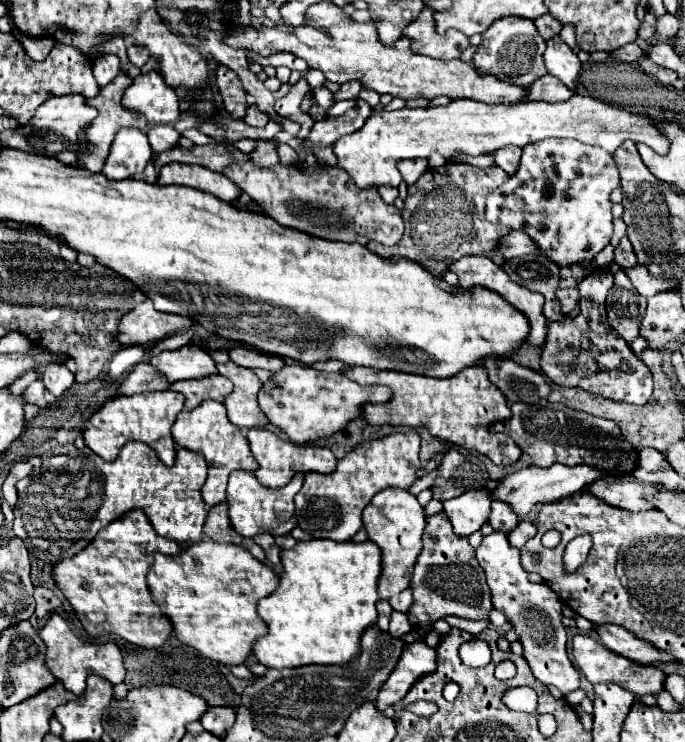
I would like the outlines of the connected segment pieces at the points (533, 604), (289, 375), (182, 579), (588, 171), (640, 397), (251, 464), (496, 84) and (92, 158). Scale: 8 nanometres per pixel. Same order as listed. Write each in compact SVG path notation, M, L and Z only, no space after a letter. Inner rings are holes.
M504 532L484 536L482 544L476 548L476 558L486 572L486 580L492 590L492 604L506 616L508 622L512 622L534 678L542 684L556 686L564 696L580 688L580 672L572 666L566 654L566 628L560 622L562 600L546 584L532 584L528 580L528 572L520 562L520 550L508 542Z
M284 366L262 384L262 390L258 392L258 406L274 426L286 432L292 442L302 444L334 434L350 420L358 418L364 404L380 404L390 396L392 392L388 388L360 386L358 382L336 372L320 372L310 366Z
M202 540L198 544L192 544L184 548L182 554L178 556L158 554L148 572L148 586L150 586L152 598L174 624L178 640L196 648L206 658L212 658L228 666L244 664L248 656L252 656L254 642L260 636L268 634L266 632L268 626L258 616L256 604L260 598L266 598L268 594L272 594L278 582L280 582L278 574L270 566L258 562L242 546L234 546L226 542L212 542L212 540Z
M546 138L522 148L522 158L518 170L508 176L506 184L498 186L486 200L486 220L506 226L510 230L520 230L530 236L538 250L558 264L568 268L572 264L594 260L594 256L610 244L612 238L612 202L610 194L618 188L620 176L612 160L612 154L598 146L588 146L578 140L566 138Z
M592 270L580 284L580 312L576 318L564 318L550 322L546 344L542 348L542 370L550 382L562 386L580 386L588 392L602 394L612 400L646 404L652 396L652 374L640 358L636 358L630 346L610 328L606 318L606 294L614 284L614 274L604 270Z
M204 400L198 408L190 412L182 410L172 426L172 436L180 448L186 448L186 450L192 450L204 456L208 464L208 480L202 488L202 498L208 508L226 500L226 484L228 484L228 476L232 470L256 470L258 468L258 462L254 460L250 452L248 440L244 438L240 428L236 428L228 420L228 414L222 402Z
M252 18L252 26L246 30L228 32L228 44L236 48L248 48L260 56L270 56L274 52L292 52L298 58L306 60L310 68L320 70L330 82L344 84L348 80L360 80L364 88L370 88L378 94L392 94L404 100L410 98L426 98L434 100L436 96L456 98L472 98L482 100L486 104L516 104L526 100L526 88L504 84L496 76L480 74L474 64L462 60L436 60L412 50L412 40L398 40L392 46L384 46L378 40L378 32L374 24L348 24L348 26L330 26L328 32L322 32L310 24L290 26L286 22L272 22Z
M120 72L120 76L114 78L108 86L104 86L94 100L88 100L88 102L86 102L88 106L94 106L94 108L98 110L98 116L96 116L96 120L94 120L94 122L88 126L88 130L86 130L86 146L88 146L88 152L78 154L78 160L76 160L76 164L74 164L76 168L86 168L86 170L92 170L92 172L100 172L102 166L104 166L104 162L106 162L106 158L108 158L112 140L114 140L116 132L118 132L122 126L136 126L138 130L146 130L146 126L148 126L146 118L140 116L140 114L132 114L132 112L124 110L122 104L120 104L122 92L126 90L126 86L130 86L130 82L132 82L132 80L130 80L124 72Z

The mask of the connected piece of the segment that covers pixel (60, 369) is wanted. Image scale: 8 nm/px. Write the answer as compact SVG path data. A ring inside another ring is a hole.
M48 364L42 374L42 382L54 396L62 396L74 384L74 376L64 364Z

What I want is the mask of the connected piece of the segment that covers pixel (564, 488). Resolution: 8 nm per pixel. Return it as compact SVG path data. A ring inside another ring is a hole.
M552 464L550 468L538 468L538 466L526 466L514 474L508 474L502 484L492 492L496 500L506 500L514 512L518 512L520 518L524 518L534 504L546 504L556 502L566 496L572 496L580 492L584 486L590 484L590 466L578 464L578 466L564 466L564 464Z

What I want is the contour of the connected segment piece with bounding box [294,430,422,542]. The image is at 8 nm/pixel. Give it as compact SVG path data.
M414 430L394 432L390 436L364 442L350 450L330 474L308 472L304 486L294 498L298 526L312 538L330 538L338 542L352 540L362 528L362 510L374 494L388 486L400 486L408 490L418 480L420 470L420 436Z

